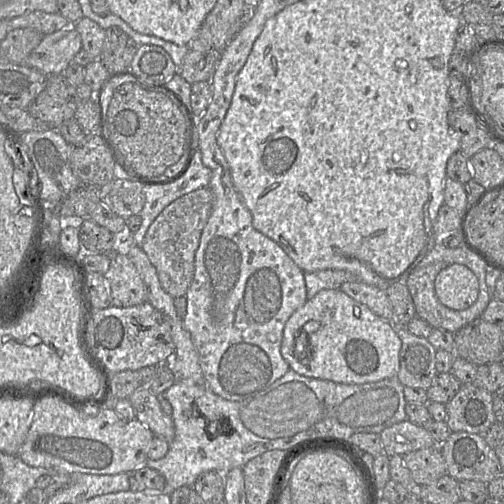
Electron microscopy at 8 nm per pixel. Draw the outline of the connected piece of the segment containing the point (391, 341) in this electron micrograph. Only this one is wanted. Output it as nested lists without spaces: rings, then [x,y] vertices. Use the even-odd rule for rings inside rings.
[[[340,289],[319,291],[313,298],[307,299],[285,323],[283,329],[281,354],[290,368],[298,374],[335,383],[364,384],[377,382],[385,378],[396,378],[399,370],[401,340],[397,335],[397,328],[389,321],[385,321]],[[308,321],[319,322],[316,332],[308,334],[304,325]]]

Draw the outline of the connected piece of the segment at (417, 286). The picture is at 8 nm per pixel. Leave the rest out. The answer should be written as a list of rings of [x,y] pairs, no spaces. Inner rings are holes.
[[[435,243],[433,248],[417,264],[414,270],[405,279],[405,285],[409,290],[415,306],[416,317],[426,321],[432,329],[441,329],[455,333],[463,326],[481,318],[489,301],[493,298],[488,294],[488,287],[485,282],[486,264],[474,252],[460,244],[456,248],[447,248],[441,243]],[[448,264],[461,264],[469,268],[477,277],[479,283],[478,298],[472,306],[465,310],[451,310],[440,303],[434,292],[434,281],[437,274]]]

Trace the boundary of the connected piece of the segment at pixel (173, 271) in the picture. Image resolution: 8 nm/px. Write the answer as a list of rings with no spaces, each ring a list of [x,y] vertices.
[[[208,186],[190,192],[168,205],[146,232],[141,248],[155,267],[162,288],[174,299],[186,296],[193,279],[195,253],[212,205],[213,194]]]

